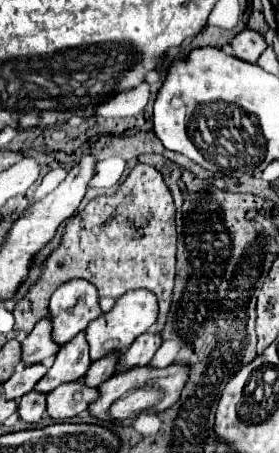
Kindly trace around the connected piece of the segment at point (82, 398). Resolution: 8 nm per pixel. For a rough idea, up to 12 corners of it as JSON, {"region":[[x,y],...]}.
{"region":[[77,382],[47,394],[47,414],[67,420],[87,410],[97,388]]}

